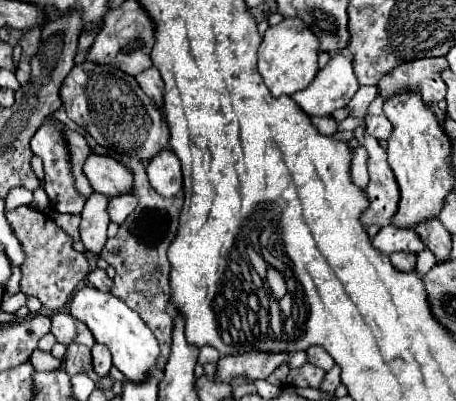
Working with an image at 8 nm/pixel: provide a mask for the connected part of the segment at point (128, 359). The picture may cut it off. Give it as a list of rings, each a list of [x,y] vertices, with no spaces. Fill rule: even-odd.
[[[85,285],[71,299],[71,315],[75,319],[83,321],[91,329],[97,343],[103,343],[109,347],[109,351],[113,355],[113,365],[129,381],[139,383],[145,379],[145,375],[151,371],[151,367],[155,365],[155,361],[159,357],[159,345],[157,345],[157,339],[151,333],[151,329],[147,329],[147,325],[143,325],[143,319],[133,309],[129,309],[123,301],[119,301],[111,293],[103,293],[95,287]]]

